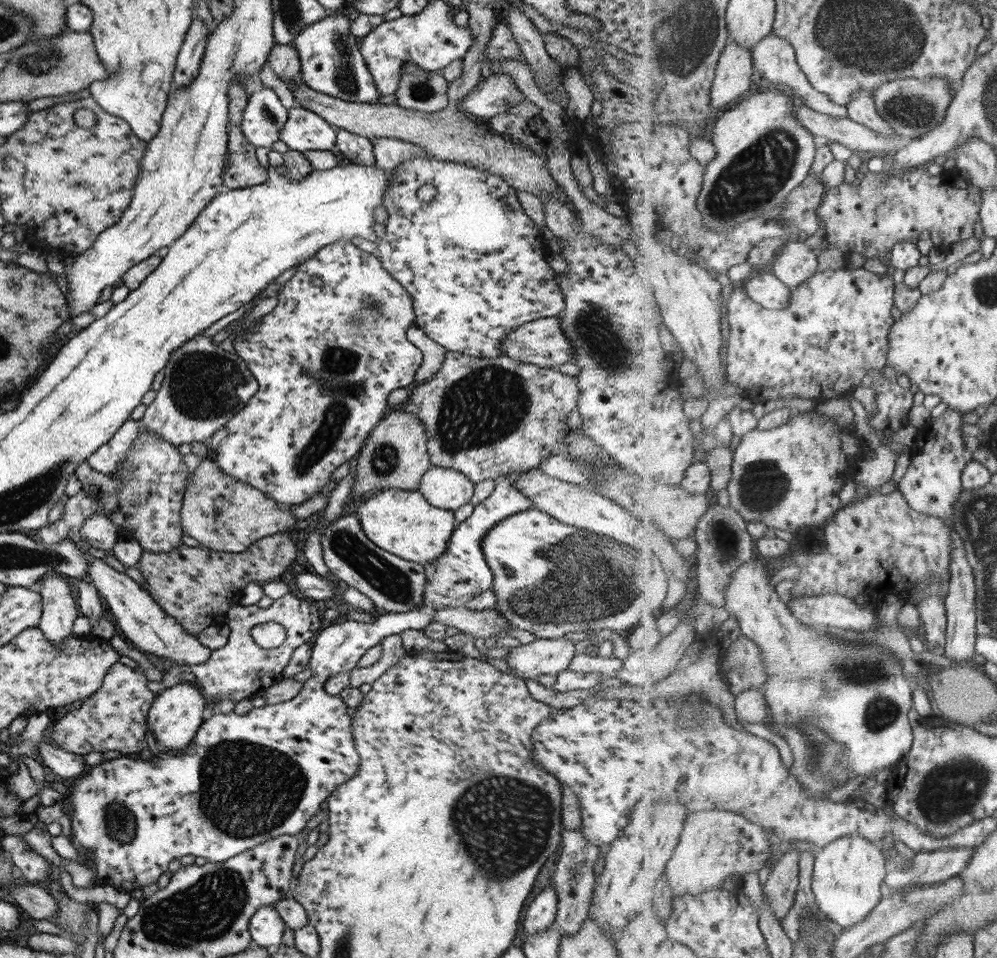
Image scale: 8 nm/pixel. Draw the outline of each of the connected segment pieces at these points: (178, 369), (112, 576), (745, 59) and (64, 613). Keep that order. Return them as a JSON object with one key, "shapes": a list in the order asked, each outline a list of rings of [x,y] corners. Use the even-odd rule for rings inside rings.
{"shapes":[[[[200,333],[185,341],[179,348],[175,349],[168,358],[168,362],[160,372],[160,386],[155,398],[145,407],[144,413],[139,420],[127,419],[105,444],[102,444],[86,462],[91,470],[96,470],[105,476],[110,476],[112,472],[118,470],[118,464],[126,459],[128,450],[134,443],[138,432],[152,432],[158,434],[165,442],[173,445],[190,444],[191,442],[207,442],[210,436],[217,429],[223,427],[226,422],[238,410],[249,402],[257,392],[258,385],[251,376],[246,364],[235,354],[229,353]]],[[[91,557],[88,560],[88,569],[85,575],[89,577],[93,588],[109,606],[109,610],[114,616],[113,620],[121,629],[122,637],[129,639],[136,649],[140,649],[143,653],[162,656],[169,662],[178,665],[201,664],[209,658],[211,650],[205,648],[205,645],[199,644],[195,636],[187,634],[179,623],[167,616],[151,600],[145,589],[125,573],[113,570],[103,559]]],[[[730,40],[720,57],[710,94],[716,114],[723,112],[731,102],[747,96],[747,92],[751,90],[753,65],[752,50],[745,50],[738,42]]],[[[53,573],[43,575],[34,589],[40,594],[42,613],[36,627],[54,645],[71,636],[71,624],[77,618],[75,600],[69,584]]]]}

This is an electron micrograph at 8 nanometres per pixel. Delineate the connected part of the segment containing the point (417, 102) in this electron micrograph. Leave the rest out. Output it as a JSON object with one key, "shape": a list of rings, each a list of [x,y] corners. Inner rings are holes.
{"shape":[[[405,63],[400,68],[398,85],[394,89],[395,103],[401,108],[419,112],[433,113],[443,110],[448,105],[447,90],[448,82],[438,72],[427,72],[414,64]]]}

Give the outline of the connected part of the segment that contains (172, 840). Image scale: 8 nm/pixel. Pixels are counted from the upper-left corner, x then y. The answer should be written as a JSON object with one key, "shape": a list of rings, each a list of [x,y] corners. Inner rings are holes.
{"shape":[[[503,475],[503,477],[497,478],[491,494],[473,507],[473,511],[469,517],[465,518],[463,521],[457,522],[456,528],[451,532],[447,546],[441,553],[441,556],[432,560],[430,563],[425,564],[424,574],[426,575],[426,583],[424,584],[424,591],[422,594],[422,605],[416,611],[402,613],[392,612],[379,615],[378,617],[375,616],[373,622],[369,624],[351,620],[341,620],[317,631],[316,635],[311,640],[310,659],[306,664],[306,667],[311,670],[311,676],[301,683],[299,692],[291,700],[280,702],[279,704],[266,704],[258,708],[252,707],[243,715],[236,714],[234,711],[227,714],[215,711],[214,715],[209,719],[202,721],[199,725],[198,732],[194,734],[193,739],[181,750],[167,752],[161,751],[158,756],[154,756],[151,760],[131,760],[131,758],[122,756],[113,760],[103,761],[101,765],[95,765],[94,767],[89,768],[89,771],[85,776],[77,777],[71,786],[71,794],[65,798],[69,800],[72,810],[69,818],[70,840],[72,840],[74,846],[85,848],[85,850],[88,850],[88,852],[93,855],[93,861],[95,861],[93,883],[95,885],[108,884],[116,889],[125,889],[126,891],[141,889],[142,886],[156,882],[159,876],[168,869],[168,865],[173,861],[173,858],[179,859],[181,856],[191,854],[194,858],[199,856],[199,858],[204,858],[207,862],[222,862],[240,852],[243,852],[244,850],[247,850],[248,848],[253,848],[254,846],[257,846],[257,844],[275,838],[277,835],[297,835],[301,830],[303,830],[303,827],[307,824],[307,820],[309,820],[317,810],[320,810],[319,804],[325,801],[337,786],[347,782],[347,780],[352,776],[355,776],[359,765],[359,758],[355,751],[355,747],[353,747],[353,729],[351,729],[350,726],[351,719],[349,709],[341,700],[339,694],[327,694],[327,692],[325,692],[324,682],[330,676],[333,676],[338,672],[349,672],[350,670],[353,670],[359,658],[363,656],[365,650],[378,644],[384,636],[389,636],[390,634],[399,635],[400,632],[407,629],[423,629],[432,622],[432,614],[434,613],[434,610],[443,608],[444,606],[466,604],[468,600],[471,600],[473,597],[490,588],[492,583],[492,572],[484,561],[484,556],[480,547],[480,540],[483,539],[487,530],[490,530],[497,521],[500,521],[502,518],[507,518],[507,515],[515,514],[516,512],[531,508],[532,502],[527,497],[523,497],[520,494],[520,490],[517,490],[514,487],[514,480],[512,480],[510,476]],[[115,802],[129,810],[134,818],[135,828],[133,838],[125,844],[121,844],[118,840],[115,840],[108,835],[106,824],[104,823],[103,818],[101,818],[101,812],[105,810],[105,807],[109,807],[111,804],[115,804]]]}

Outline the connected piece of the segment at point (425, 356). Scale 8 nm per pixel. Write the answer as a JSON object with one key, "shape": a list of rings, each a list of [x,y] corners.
{"shape":[[[411,326],[407,328],[406,339],[422,352],[422,361],[415,371],[413,385],[429,380],[441,366],[446,349],[427,338],[421,329]]]}

